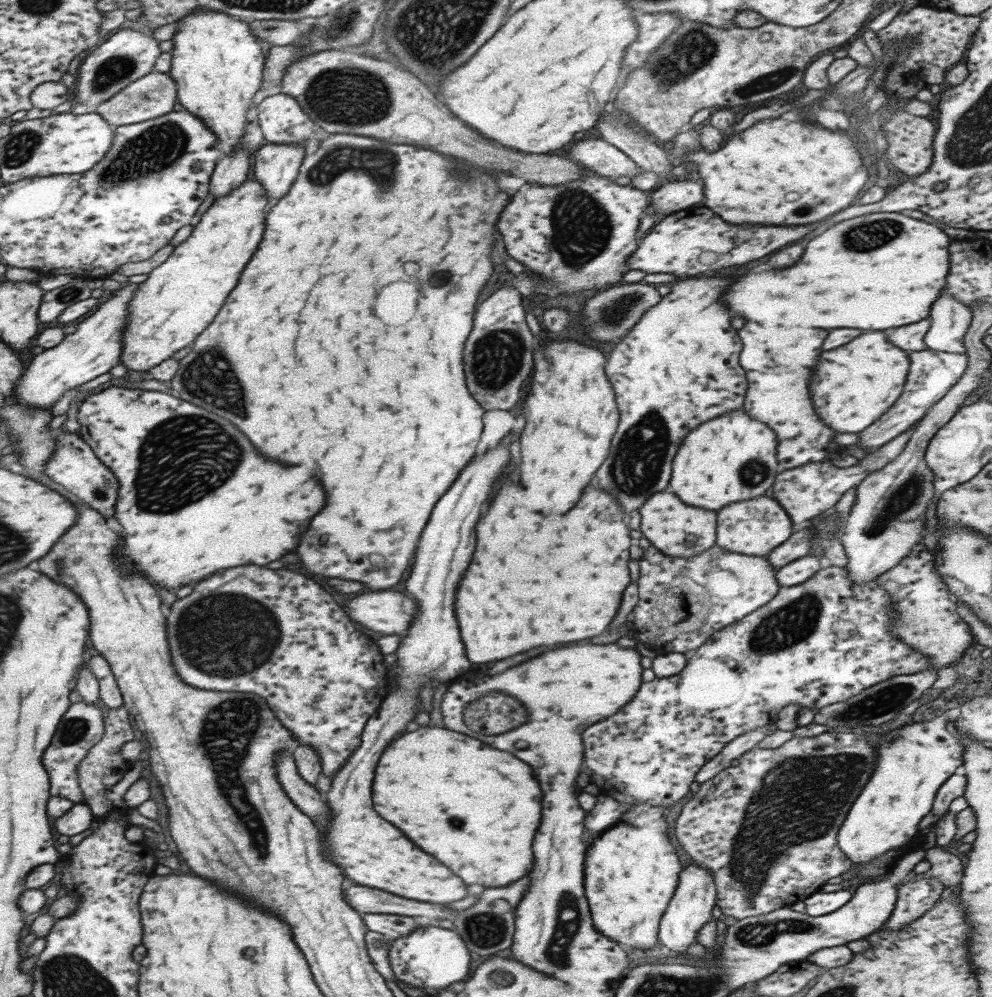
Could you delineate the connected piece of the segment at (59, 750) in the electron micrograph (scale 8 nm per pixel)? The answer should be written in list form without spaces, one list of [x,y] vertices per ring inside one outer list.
[[[75,702],[67,708],[63,718],[57,724],[57,732],[53,734],[49,746],[43,750],[41,764],[49,774],[49,794],[51,798],[65,798],[73,804],[85,804],[85,796],[79,788],[79,764],[87,758],[87,752],[101,742],[105,732],[105,718],[101,710],[93,702]]]

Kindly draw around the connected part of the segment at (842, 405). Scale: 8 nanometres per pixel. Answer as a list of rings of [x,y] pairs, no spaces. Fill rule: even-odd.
[[[865,332],[845,346],[825,352],[815,360],[815,374],[809,382],[813,412],[837,434],[863,432],[901,394],[907,364],[905,352],[891,346],[883,332]]]

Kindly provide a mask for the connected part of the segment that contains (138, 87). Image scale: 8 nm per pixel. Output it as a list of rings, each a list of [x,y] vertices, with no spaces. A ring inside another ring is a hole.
[[[151,72],[147,76],[137,78],[135,82],[129,82],[127,88],[123,88],[109,100],[97,104],[95,114],[99,114],[113,128],[119,128],[127,124],[143,124],[145,120],[157,120],[161,116],[169,116],[175,104],[177,104],[177,84],[173,82],[173,78],[163,72]]]

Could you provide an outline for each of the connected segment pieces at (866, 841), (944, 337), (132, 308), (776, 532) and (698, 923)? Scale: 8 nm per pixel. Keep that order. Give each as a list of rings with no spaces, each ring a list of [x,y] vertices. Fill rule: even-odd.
[[[951,710],[931,722],[903,726],[901,730],[893,730],[879,744],[875,772],[855,798],[837,832],[837,846],[851,860],[853,868],[865,868],[887,852],[903,850],[919,834],[917,824],[929,810],[933,810],[937,790],[949,776],[953,776],[955,768],[963,764],[965,748],[949,730],[949,724],[957,714],[959,710]]]
[[[943,288],[941,296],[931,304],[929,320],[931,326],[923,338],[927,350],[965,354],[963,340],[971,328],[973,312],[947,288]]]
[[[257,180],[243,182],[235,192],[227,194],[225,198],[213,202],[207,212],[201,216],[199,224],[193,228],[191,236],[187,236],[179,246],[173,248],[171,256],[159,264],[155,270],[149,272],[147,280],[137,286],[131,300],[127,302],[127,320],[125,328],[121,330],[121,356],[119,364],[125,366],[127,372],[141,372],[147,374],[151,368],[157,368],[163,360],[169,360],[175,352],[191,342],[213,322],[213,316],[221,308],[225,296],[237,284],[237,278],[251,258],[255,246],[261,240],[263,232],[263,206],[267,204],[267,196]]]
[[[763,494],[761,498],[755,500],[745,500],[745,502],[737,502],[737,504],[729,504],[727,508],[717,512],[717,542],[715,546],[727,550],[727,552],[735,552],[735,554],[743,554],[743,556],[769,556],[769,552],[781,544],[785,544],[785,540],[789,540],[789,536],[797,530],[797,526],[793,526],[789,514],[781,508],[781,504],[777,500],[773,500],[769,494]]]
[[[695,864],[681,870],[679,884],[673,892],[673,900],[669,900],[669,906],[659,922],[659,934],[657,934],[659,942],[661,942],[659,946],[665,946],[675,956],[681,956],[681,954],[685,956],[687,948],[691,944],[697,944],[697,936],[699,936],[701,928],[707,926],[711,920],[715,920],[711,916],[713,906],[717,906],[715,900],[717,900],[717,888],[715,888],[715,882],[711,880],[709,870],[703,870]]]

